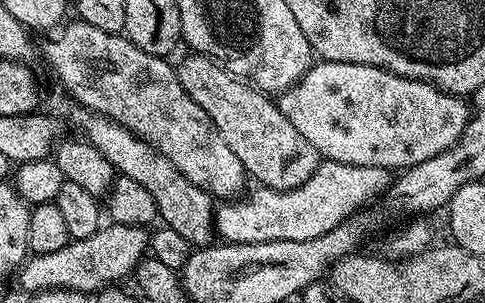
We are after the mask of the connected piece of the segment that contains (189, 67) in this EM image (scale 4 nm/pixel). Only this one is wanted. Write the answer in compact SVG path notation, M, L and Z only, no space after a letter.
M206 55L187 56L191 57L185 58L177 65L181 87L185 87L189 99L193 99L193 103L197 103L201 111L205 111L205 115L217 127L217 131L221 131L221 139L225 139L225 143L229 143L229 148L233 150L233 155L241 159L241 167L248 178L265 189L301 187L305 179L313 175L321 160L313 143L309 143L309 139L305 139L305 135L301 135L301 131L297 131L297 127L293 127L293 123L285 119L278 104L262 89L256 89L251 82L243 80L242 77L234 77L218 61Z

